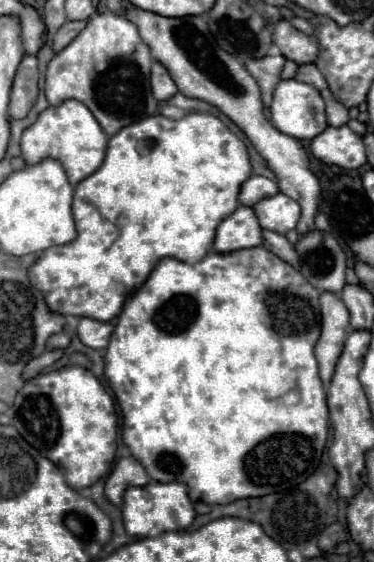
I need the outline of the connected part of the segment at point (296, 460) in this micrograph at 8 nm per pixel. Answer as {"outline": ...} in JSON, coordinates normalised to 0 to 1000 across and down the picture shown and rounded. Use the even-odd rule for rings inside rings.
{"outline":[[[711,440],[636,443],[615,450],[556,450],[529,468],[492,468],[465,457],[422,464],[374,514],[342,525],[326,557],[316,560],[310,585],[283,621],[278,667],[332,738],[326,781],[353,810],[385,827],[390,842],[412,856],[455,859],[481,856],[503,867],[508,888],[540,895],[620,895],[658,884],[706,884],[722,877],[754,877],[813,859],[856,827],[856,813],[877,781],[877,724],[861,678],[850,671],[850,649],[840,635],[840,614],[856,600],[856,518],[840,514],[807,486],[781,472],[765,472],[749,457]]]}

